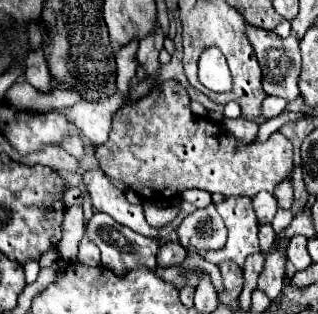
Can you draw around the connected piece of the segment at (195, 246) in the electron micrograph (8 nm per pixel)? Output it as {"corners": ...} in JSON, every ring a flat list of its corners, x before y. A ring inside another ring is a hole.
{"corners":[[215,204,195,210,187,218,183,218,183,222,177,226,177,234,179,244,185,250,193,250,199,254,207,250,219,250,227,240,227,228,215,210]]}

